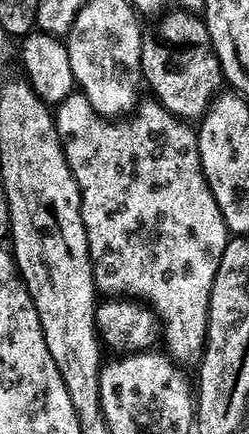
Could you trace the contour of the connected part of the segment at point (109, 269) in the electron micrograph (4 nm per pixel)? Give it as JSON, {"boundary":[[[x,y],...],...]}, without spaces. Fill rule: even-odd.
{"boundary":[[[73,92],[64,102],[58,103],[53,110],[55,116],[55,127],[59,133],[59,139],[63,145],[63,155],[73,172],[73,176],[79,185],[81,192],[81,216],[87,233],[89,244],[89,256],[91,267],[95,277],[95,288],[100,295],[118,296],[138,300],[146,304],[151,313],[155,315],[158,325],[161,327],[161,342],[164,342],[166,353],[172,362],[184,364],[183,362],[198,363],[203,357],[203,346],[207,342],[207,321],[209,320],[209,296],[213,288],[213,276],[221,264],[221,252],[225,252],[229,241],[229,231],[217,208],[217,202],[213,200],[213,194],[209,184],[203,175],[201,160],[199,159],[199,135],[194,129],[191,130],[186,121],[173,116],[160,102],[154,100],[140,101],[132,113],[118,120],[112,120],[98,114],[90,106],[89,100],[82,92]]]}

